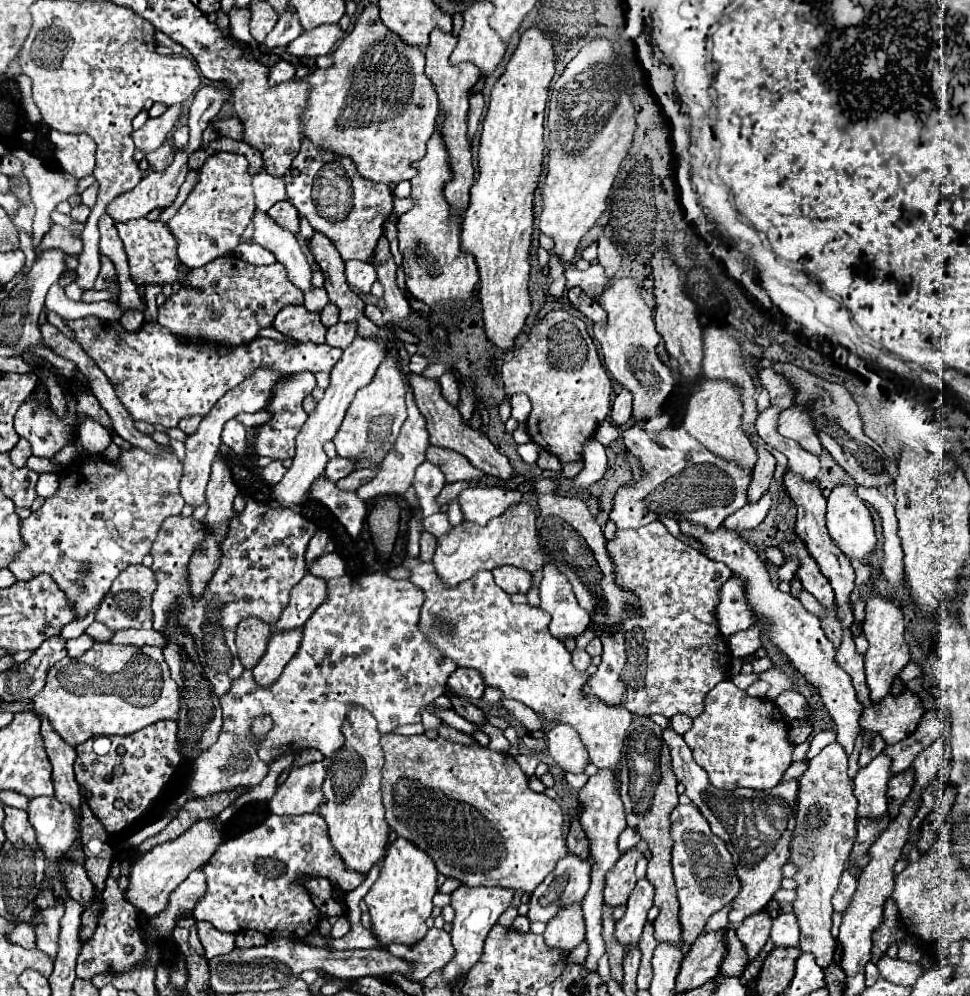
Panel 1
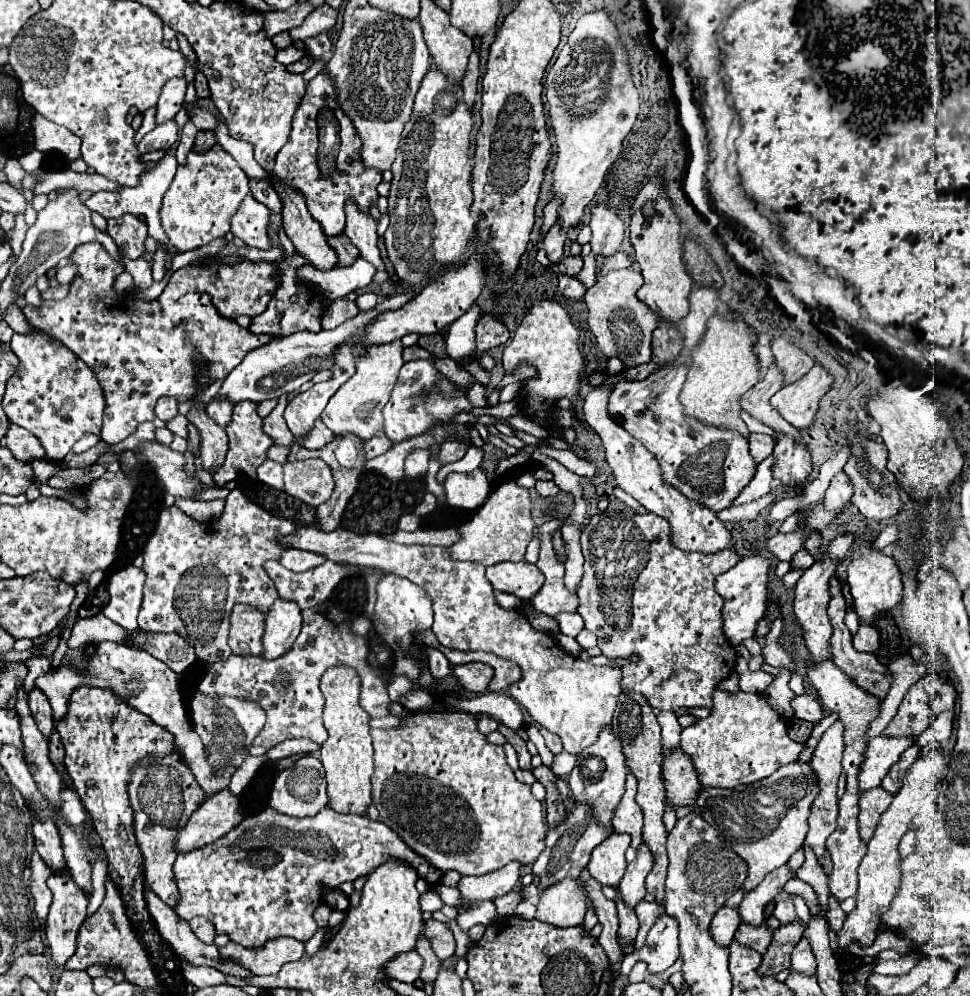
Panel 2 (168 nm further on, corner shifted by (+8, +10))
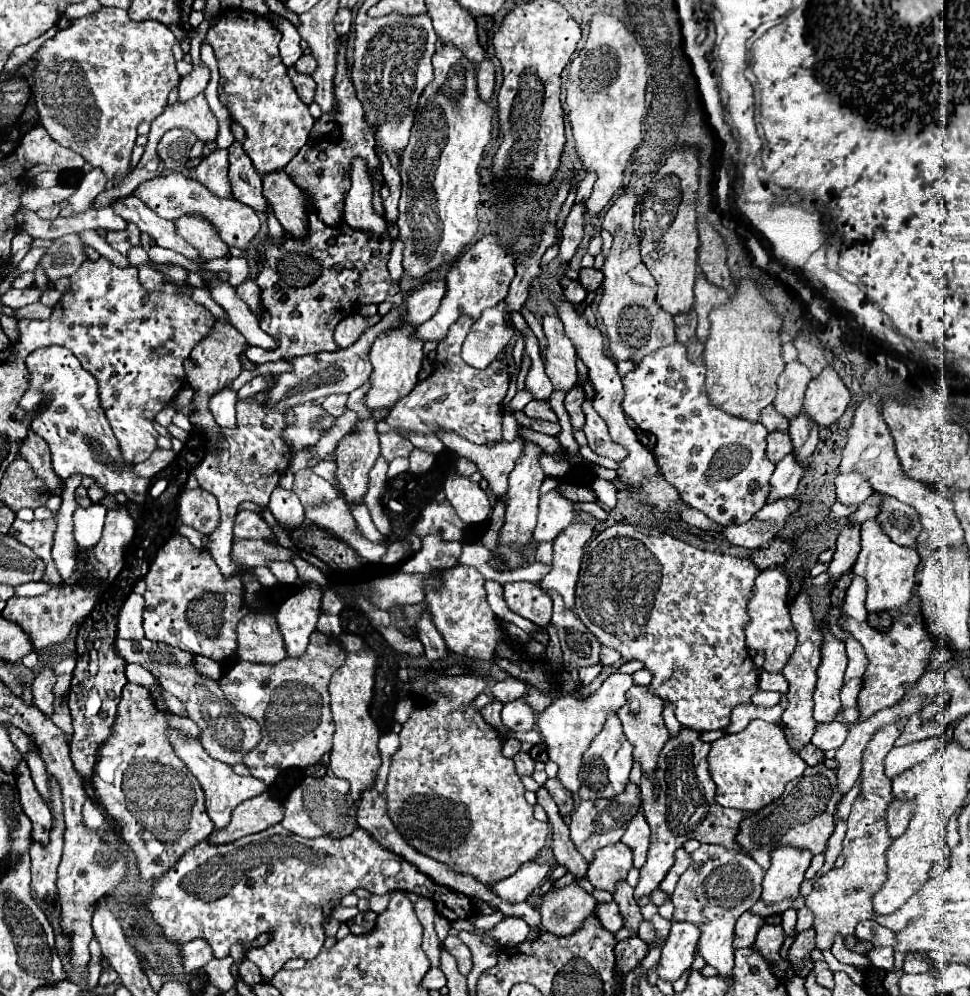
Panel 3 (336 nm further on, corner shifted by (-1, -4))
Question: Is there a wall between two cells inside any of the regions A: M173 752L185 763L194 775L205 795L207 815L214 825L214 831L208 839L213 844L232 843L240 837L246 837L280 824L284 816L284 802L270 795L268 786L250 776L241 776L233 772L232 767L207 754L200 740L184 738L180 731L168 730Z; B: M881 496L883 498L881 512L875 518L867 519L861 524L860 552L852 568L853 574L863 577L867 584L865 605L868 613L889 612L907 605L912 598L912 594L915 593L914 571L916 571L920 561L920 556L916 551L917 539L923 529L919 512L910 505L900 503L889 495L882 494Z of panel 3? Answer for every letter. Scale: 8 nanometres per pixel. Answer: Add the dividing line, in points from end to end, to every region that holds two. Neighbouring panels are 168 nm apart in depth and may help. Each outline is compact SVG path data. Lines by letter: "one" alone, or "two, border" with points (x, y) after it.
A: two, border (266, 790), (243, 800), (232, 811), (227, 826), (220, 830), (214, 830)
B: two, border (875, 518), (894, 542), (901, 546), (915, 549)

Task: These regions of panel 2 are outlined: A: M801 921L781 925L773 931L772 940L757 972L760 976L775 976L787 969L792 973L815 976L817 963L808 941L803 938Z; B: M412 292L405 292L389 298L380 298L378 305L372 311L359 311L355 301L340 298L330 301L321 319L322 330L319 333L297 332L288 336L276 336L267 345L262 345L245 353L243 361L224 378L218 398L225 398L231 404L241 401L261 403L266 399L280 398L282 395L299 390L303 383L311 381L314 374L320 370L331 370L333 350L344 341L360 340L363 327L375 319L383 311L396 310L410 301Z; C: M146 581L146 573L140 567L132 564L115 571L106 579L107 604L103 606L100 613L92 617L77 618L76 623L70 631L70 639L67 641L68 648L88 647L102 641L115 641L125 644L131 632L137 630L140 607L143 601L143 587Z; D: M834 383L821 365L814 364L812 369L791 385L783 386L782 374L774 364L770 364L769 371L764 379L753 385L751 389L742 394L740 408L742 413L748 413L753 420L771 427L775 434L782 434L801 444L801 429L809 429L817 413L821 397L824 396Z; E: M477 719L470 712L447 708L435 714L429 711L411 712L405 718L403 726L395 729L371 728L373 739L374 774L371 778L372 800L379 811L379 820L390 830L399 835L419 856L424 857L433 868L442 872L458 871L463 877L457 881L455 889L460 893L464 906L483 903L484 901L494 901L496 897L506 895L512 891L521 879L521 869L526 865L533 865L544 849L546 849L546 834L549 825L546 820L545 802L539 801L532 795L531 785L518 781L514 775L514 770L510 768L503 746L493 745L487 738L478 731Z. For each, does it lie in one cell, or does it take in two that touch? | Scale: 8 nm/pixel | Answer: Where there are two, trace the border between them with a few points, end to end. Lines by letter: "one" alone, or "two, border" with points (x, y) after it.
A: two, border (802, 937), (789, 954), (790, 964), (787, 969)
B: two, border (360, 312), (329, 330), (322, 330)
C: two, border (100, 612), (115, 623), (130, 632)
D: two, border (783, 386), (770, 398), (771, 406), (787, 422), (800, 430)
E: two, border (522, 866), (513, 860), (485, 874), (463, 876)

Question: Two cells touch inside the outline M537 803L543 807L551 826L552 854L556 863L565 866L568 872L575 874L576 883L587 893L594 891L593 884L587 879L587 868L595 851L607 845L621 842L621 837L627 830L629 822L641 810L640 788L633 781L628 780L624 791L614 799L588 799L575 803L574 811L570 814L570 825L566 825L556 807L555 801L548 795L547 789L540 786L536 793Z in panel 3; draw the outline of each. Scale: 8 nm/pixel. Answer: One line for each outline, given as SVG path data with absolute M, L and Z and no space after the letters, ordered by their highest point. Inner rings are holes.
M631 780L627 781L624 791L614 799L588 799L575 803L574 811L569 816L570 839L588 864L597 849L621 842L629 822L641 810L641 806L640 788Z
M540 786L536 793L537 803L543 807L551 826L552 854L556 863L565 866L568 872L575 874L576 883L583 887L587 893L594 891L593 884L587 879L588 863L577 851L570 839L570 827L568 827L556 807L555 801L548 795L547 789Z

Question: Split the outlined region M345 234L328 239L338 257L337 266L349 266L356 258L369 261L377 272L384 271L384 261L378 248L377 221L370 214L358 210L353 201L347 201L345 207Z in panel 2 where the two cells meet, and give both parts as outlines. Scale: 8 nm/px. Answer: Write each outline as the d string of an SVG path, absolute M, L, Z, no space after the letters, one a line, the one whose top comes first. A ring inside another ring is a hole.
M347 201L345 207L347 240L354 248L358 249L359 257L369 261L377 272L384 271L384 261L378 248L377 221L370 214L358 210L353 201Z
M346 234L329 238L328 244L336 251L338 257L337 266L339 267L352 265L356 258L359 257L358 249L354 248L351 242L347 240Z

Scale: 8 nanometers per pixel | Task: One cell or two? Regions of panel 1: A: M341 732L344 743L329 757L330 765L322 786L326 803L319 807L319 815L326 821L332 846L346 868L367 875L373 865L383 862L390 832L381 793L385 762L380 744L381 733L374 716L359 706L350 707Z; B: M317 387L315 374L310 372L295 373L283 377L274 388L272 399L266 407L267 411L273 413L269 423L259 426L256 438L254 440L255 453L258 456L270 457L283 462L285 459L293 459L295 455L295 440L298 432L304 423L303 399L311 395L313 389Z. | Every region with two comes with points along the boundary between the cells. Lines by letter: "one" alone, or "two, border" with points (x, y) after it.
A: one
B: one

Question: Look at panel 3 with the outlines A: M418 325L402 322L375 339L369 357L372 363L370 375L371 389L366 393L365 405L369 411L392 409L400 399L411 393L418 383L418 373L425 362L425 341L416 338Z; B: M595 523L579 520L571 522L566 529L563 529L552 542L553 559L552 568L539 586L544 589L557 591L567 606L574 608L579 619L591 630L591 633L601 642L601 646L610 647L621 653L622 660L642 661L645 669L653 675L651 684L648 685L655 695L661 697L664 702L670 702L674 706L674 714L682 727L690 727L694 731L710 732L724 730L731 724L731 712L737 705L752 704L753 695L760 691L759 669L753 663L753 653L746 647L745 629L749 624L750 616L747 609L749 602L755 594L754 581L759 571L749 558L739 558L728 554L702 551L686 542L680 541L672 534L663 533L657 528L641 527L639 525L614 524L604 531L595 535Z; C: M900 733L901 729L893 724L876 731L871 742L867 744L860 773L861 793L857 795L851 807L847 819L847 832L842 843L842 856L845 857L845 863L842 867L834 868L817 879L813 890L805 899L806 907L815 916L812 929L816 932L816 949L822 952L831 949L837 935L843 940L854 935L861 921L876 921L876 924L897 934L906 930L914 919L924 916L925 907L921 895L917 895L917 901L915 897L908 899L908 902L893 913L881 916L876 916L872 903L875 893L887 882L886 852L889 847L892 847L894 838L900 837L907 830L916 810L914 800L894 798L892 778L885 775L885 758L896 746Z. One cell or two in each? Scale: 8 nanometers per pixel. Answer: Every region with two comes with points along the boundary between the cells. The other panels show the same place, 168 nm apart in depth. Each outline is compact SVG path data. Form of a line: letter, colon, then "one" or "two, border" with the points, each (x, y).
A: one
B: two, border (594, 534), (586, 543), (580, 559), (580, 569), (574, 587), (574, 607)
C: two, border (894, 798), (886, 809), (886, 827), (888, 833), (893, 838)

